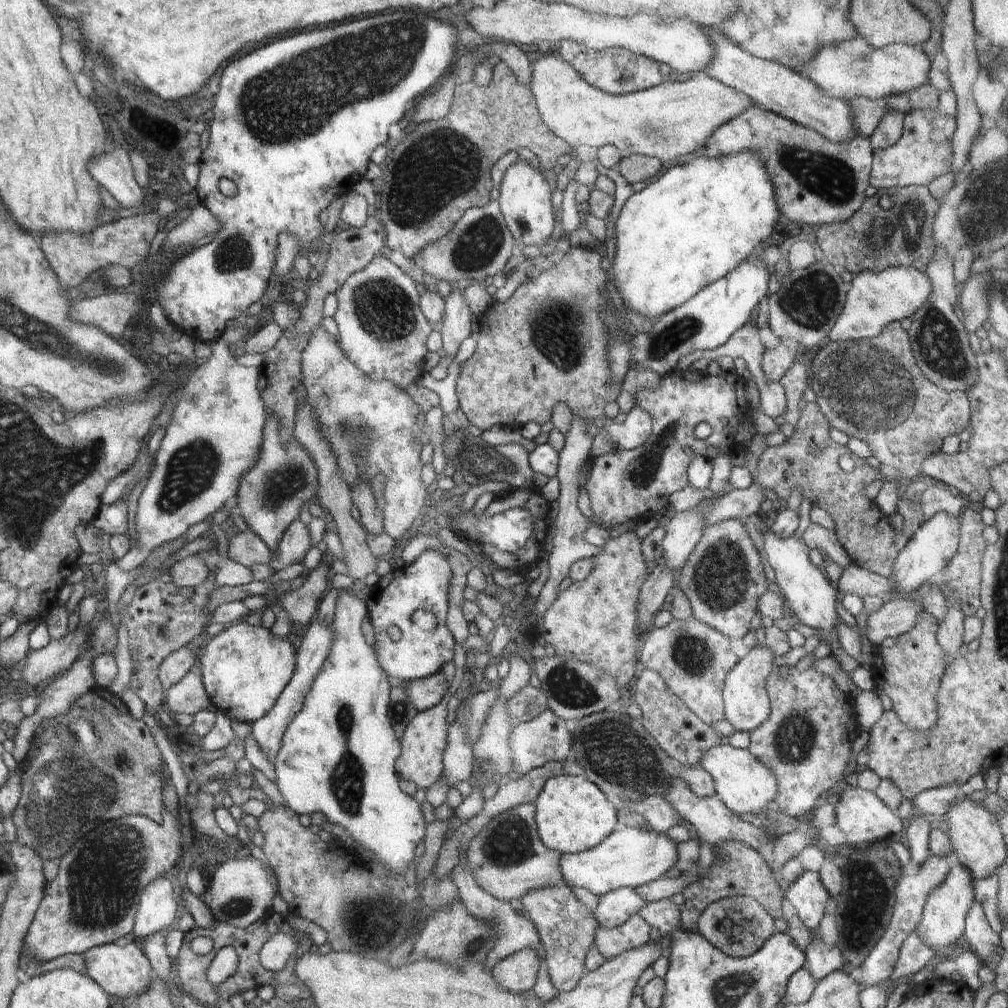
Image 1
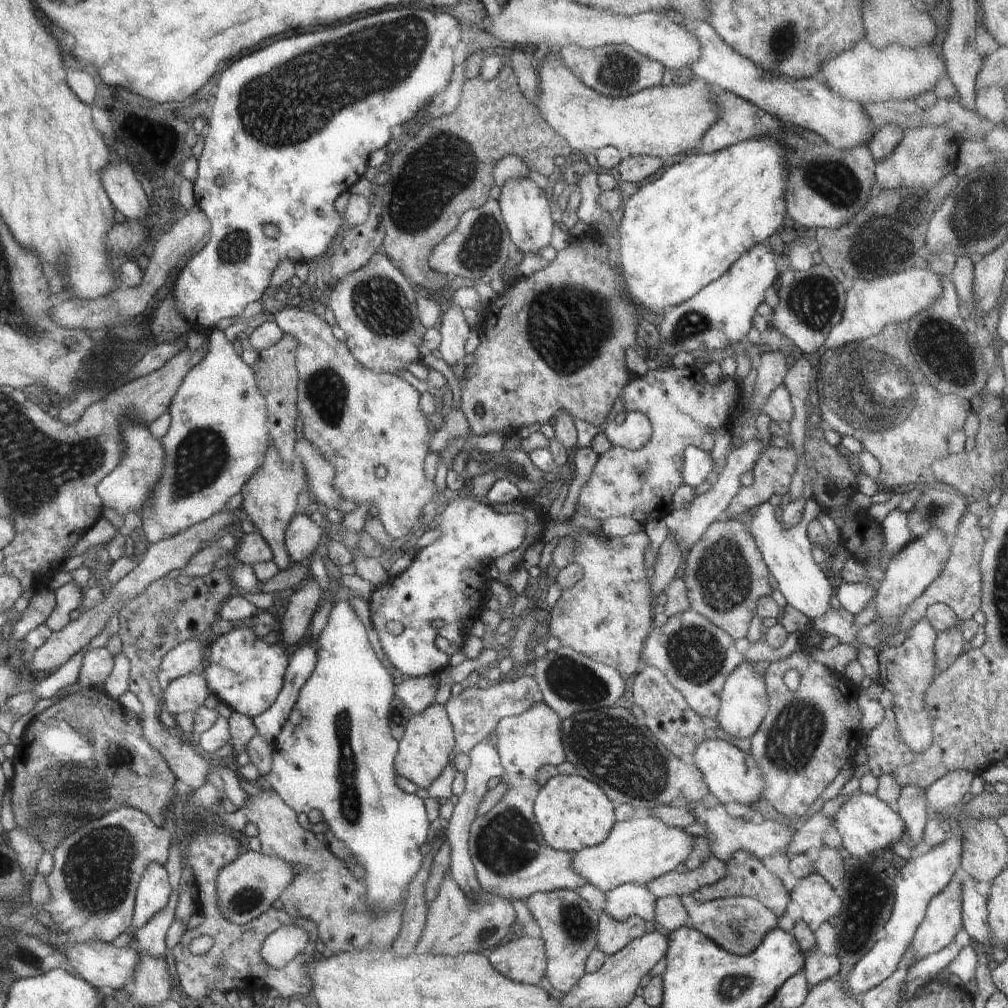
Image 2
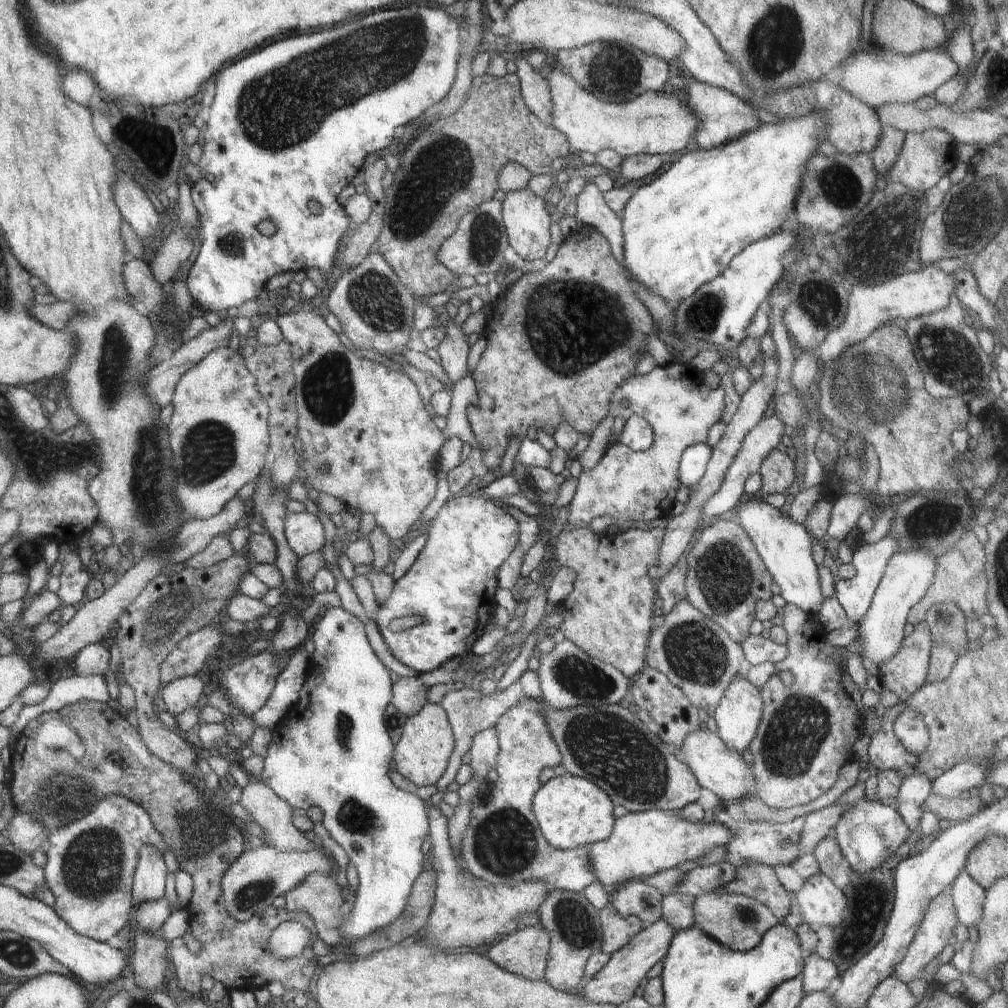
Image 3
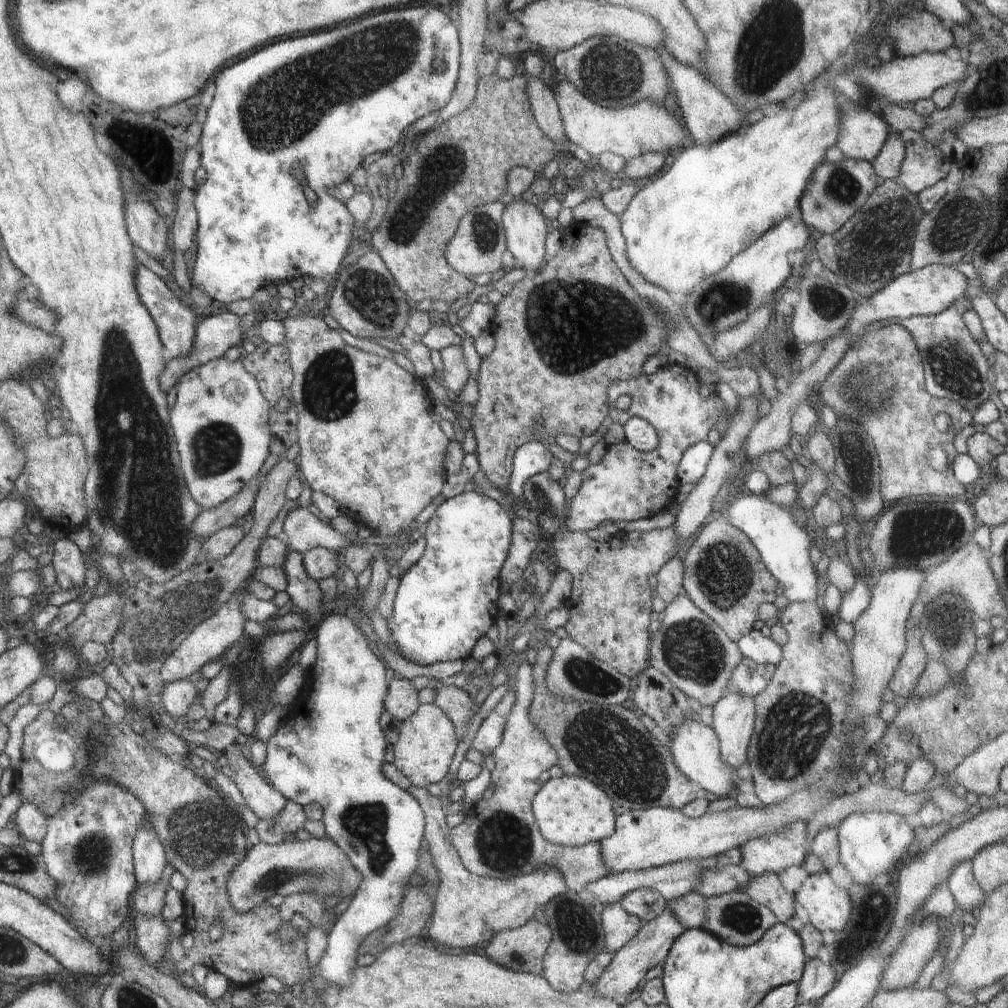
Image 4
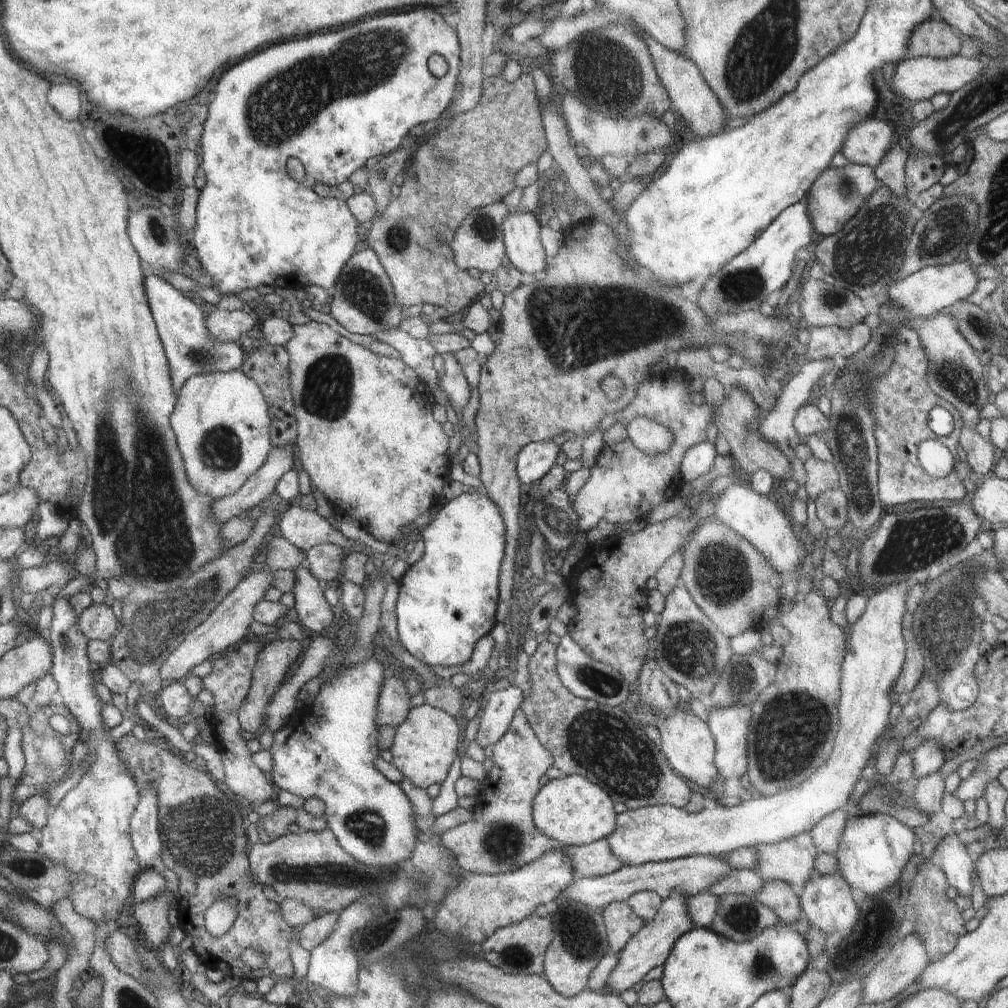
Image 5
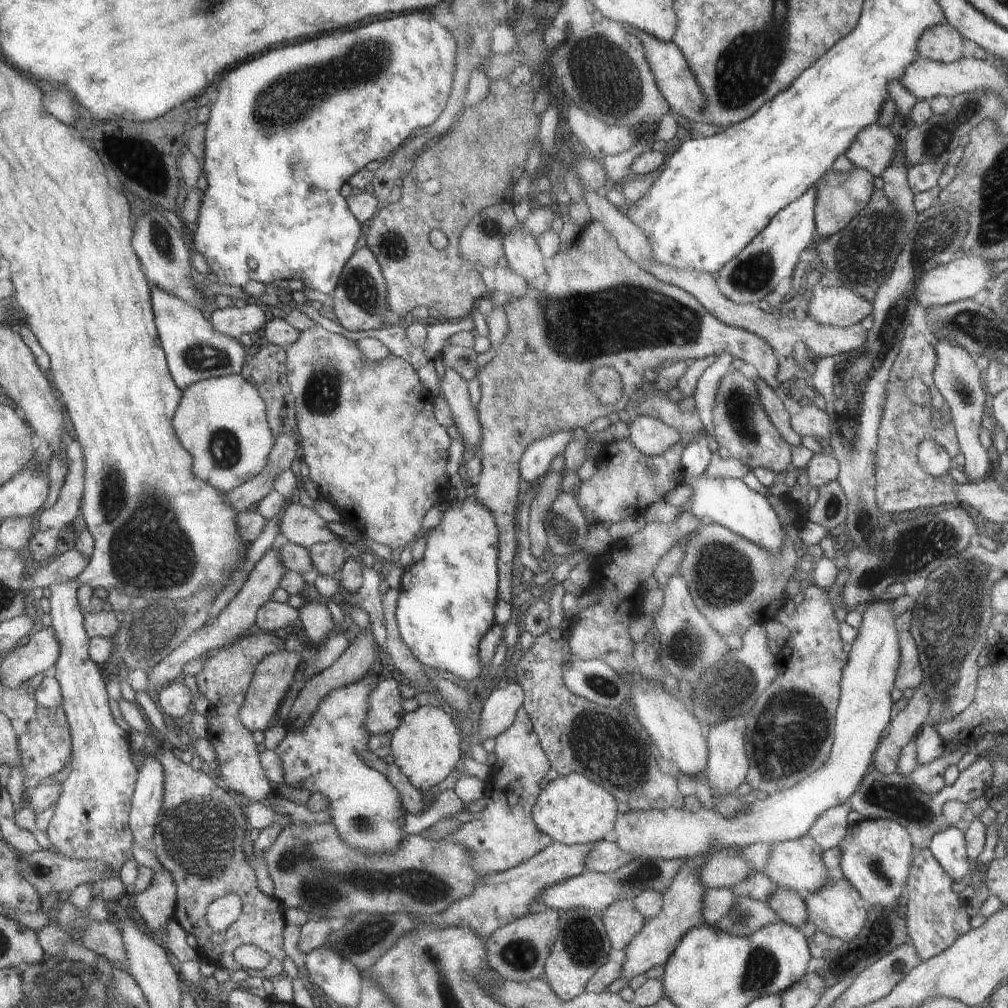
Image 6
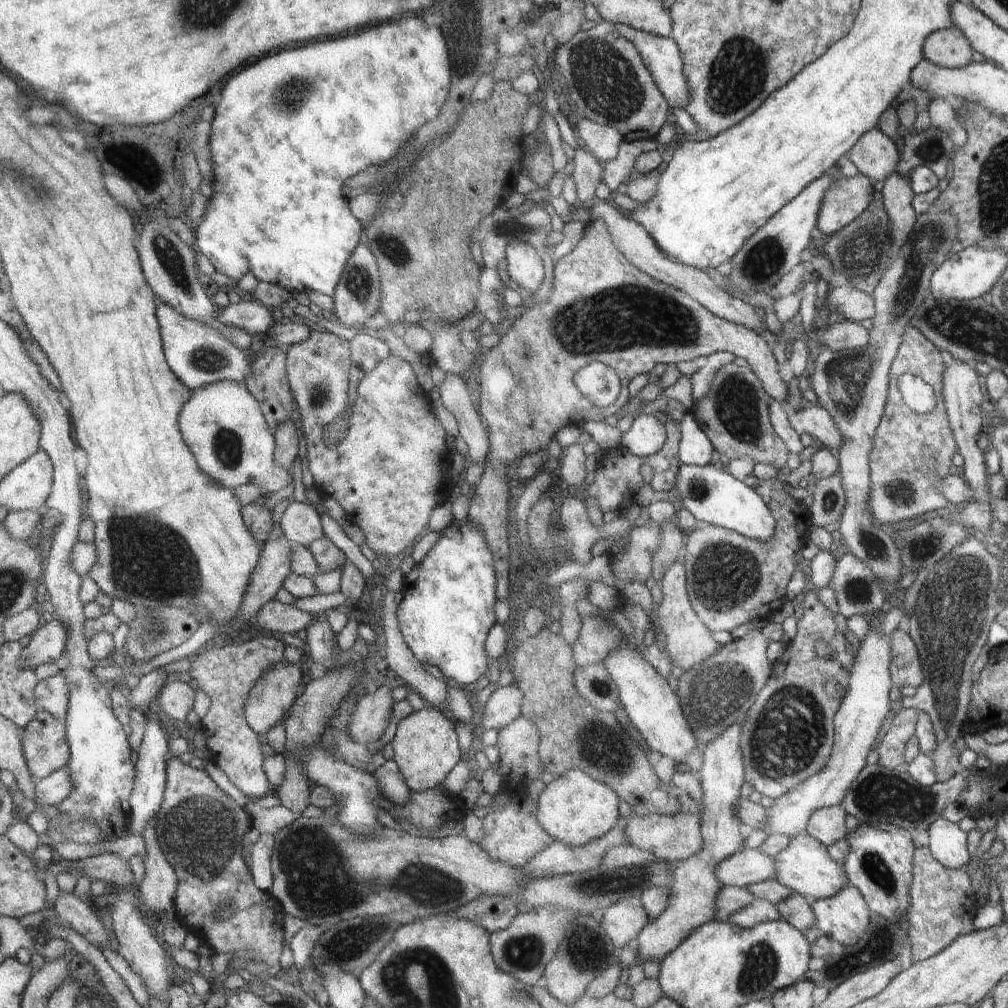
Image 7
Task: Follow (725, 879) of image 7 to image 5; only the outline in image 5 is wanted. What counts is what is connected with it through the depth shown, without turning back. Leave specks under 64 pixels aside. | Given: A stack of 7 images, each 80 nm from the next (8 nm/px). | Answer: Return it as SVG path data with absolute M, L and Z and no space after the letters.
M710 855L672 858L672 860L664 860L664 862L661 860L660 862L646 862L646 864L630 864L627 867L622 866L614 873L601 877L576 879L561 895L566 895L569 899L577 900L586 906L594 908L606 908L610 903L627 901L629 896L640 891L654 891L656 894L661 895L663 900L667 899L674 890L679 891L684 897L689 897L711 890L711 886L724 875L727 875L730 869L732 868L725 858L719 859Z

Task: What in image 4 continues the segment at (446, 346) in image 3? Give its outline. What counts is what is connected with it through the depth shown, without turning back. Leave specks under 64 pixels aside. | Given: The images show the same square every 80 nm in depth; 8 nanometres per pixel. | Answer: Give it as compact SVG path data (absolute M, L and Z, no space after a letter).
M453 344L440 351L443 368L438 379L450 396L457 397L465 382L470 380L470 372L461 345Z

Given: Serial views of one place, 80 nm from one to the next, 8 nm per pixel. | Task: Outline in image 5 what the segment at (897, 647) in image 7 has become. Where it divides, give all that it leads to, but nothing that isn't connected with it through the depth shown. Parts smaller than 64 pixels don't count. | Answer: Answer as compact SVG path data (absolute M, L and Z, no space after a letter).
M908 630L904 631L904 635L906 636L905 661L899 677L893 684L893 690L898 694L913 691L925 673L923 652L920 650L915 636Z

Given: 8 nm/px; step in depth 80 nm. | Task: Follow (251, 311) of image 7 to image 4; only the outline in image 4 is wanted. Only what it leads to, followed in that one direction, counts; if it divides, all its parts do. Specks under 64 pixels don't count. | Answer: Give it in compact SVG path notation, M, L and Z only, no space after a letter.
M230 311L224 312L223 314L216 314L216 316L206 317L204 320L199 320L195 328L194 347L190 347L190 350L182 356L171 358L168 368L162 372L162 378L160 378L161 386L166 390L166 396L169 390L172 390L172 388L177 385L177 382L183 374L194 370L197 366L203 365L212 359L224 357L225 352L230 350L230 347L234 345L238 346L244 332L244 330L241 330L239 322L240 317Z

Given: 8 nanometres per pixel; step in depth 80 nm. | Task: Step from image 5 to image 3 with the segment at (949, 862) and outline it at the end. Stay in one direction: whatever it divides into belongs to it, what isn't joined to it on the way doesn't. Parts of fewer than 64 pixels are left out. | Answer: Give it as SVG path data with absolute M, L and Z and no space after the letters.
M964 870L954 884L951 884L950 894L957 912L958 922L974 928L980 924L983 917L986 889L981 887Z

